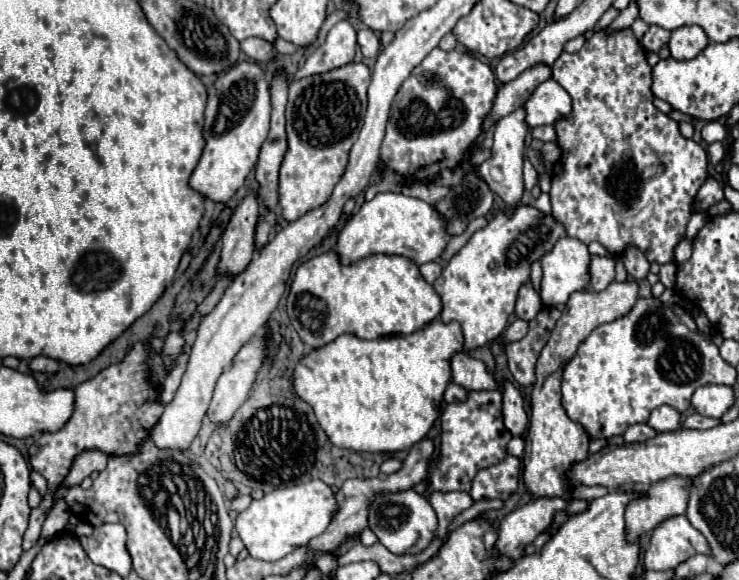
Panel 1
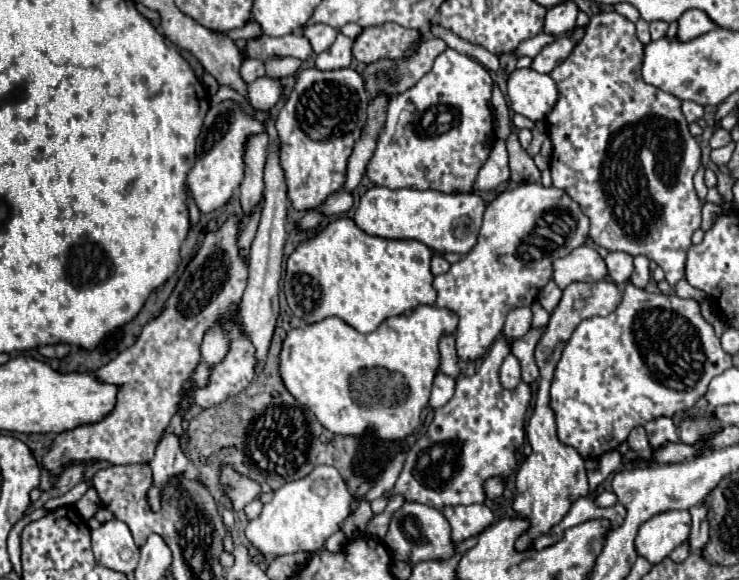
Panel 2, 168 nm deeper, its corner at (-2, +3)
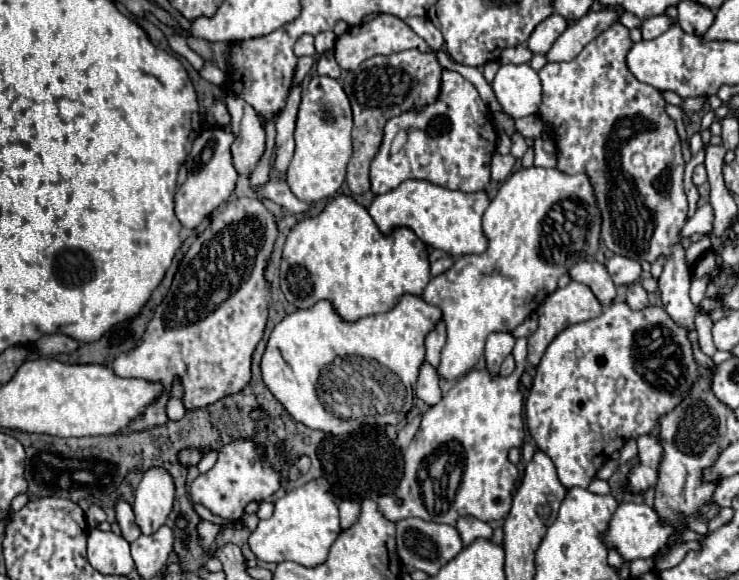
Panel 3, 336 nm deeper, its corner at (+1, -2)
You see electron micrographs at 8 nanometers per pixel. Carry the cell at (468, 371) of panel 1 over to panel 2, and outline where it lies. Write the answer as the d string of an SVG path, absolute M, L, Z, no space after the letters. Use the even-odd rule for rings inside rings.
M444 336L440 342L440 372L458 378L460 376L460 360L456 354L454 336Z

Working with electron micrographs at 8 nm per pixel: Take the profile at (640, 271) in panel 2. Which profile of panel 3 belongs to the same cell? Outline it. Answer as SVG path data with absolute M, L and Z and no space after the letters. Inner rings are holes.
M633 283L627 287L627 305L635 311L641 311L649 305L647 303L647 291L639 283Z

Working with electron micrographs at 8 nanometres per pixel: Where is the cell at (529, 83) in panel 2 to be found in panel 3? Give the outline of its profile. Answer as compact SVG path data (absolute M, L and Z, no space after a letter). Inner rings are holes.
M529 63L501 65L491 87L503 111L513 119L539 111L541 83L537 71L533 71Z

